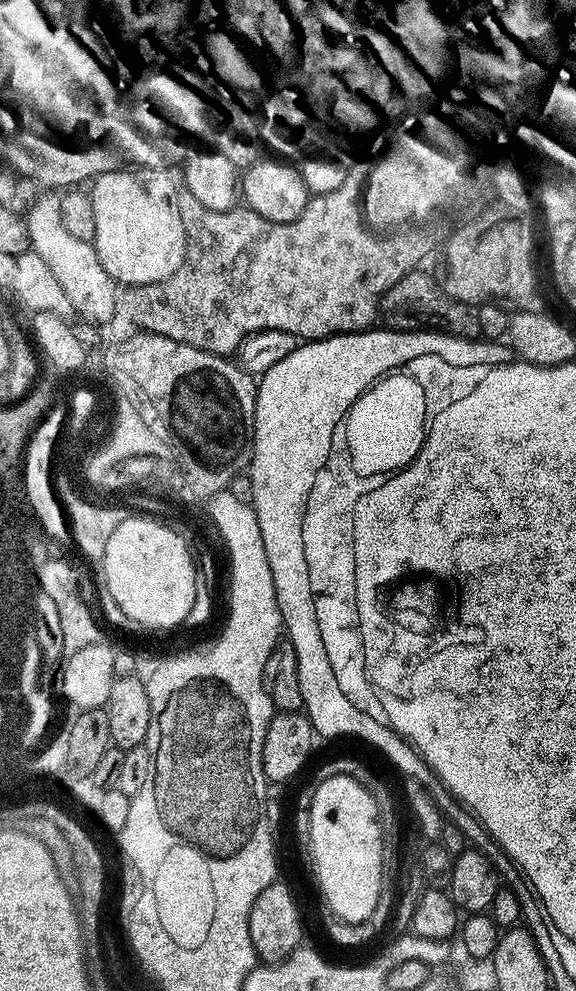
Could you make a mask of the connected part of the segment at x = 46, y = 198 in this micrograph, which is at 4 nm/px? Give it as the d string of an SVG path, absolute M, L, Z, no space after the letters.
M48 190L37 197L34 206L30 207L26 215L31 251L36 252L44 259L46 265L50 266L81 321L88 321L97 326L105 324L118 312L116 307L118 285L102 266L95 247L89 241L72 237L62 227L61 214L60 196L55 191Z

